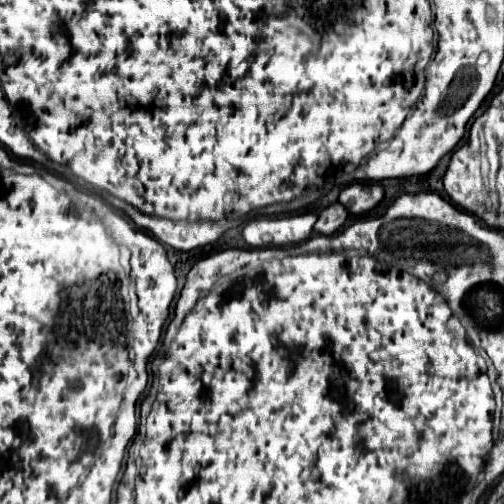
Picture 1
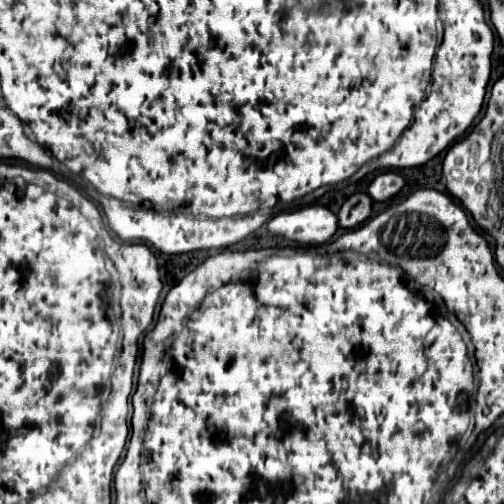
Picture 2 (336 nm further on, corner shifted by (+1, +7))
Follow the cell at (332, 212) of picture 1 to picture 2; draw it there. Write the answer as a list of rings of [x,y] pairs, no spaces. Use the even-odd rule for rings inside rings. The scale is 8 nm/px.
[[[353,193],[339,209],[339,227],[353,229],[371,217],[371,197],[367,193]]]

